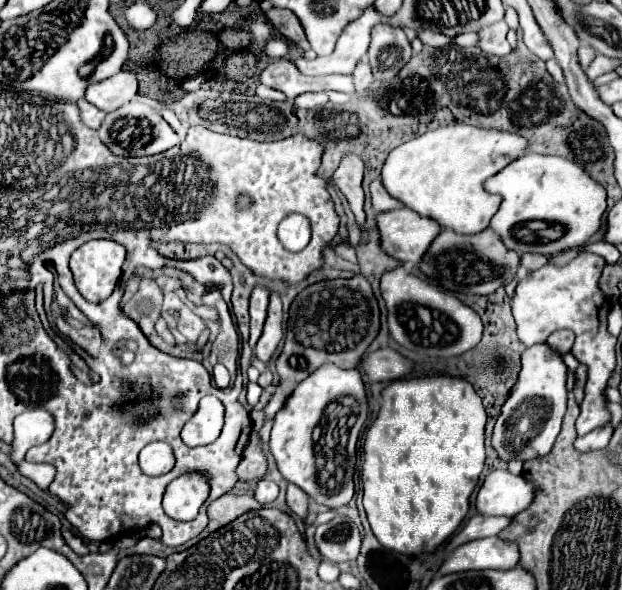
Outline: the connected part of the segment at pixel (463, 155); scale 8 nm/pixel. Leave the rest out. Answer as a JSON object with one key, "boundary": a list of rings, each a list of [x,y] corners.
{"boundary":[[[468,124],[444,126],[394,148],[382,168],[382,182],[404,206],[426,218],[436,218],[442,228],[452,228],[458,234],[476,234],[488,228],[502,202],[502,196],[484,190],[484,182],[526,150],[528,140],[512,132]]]}

